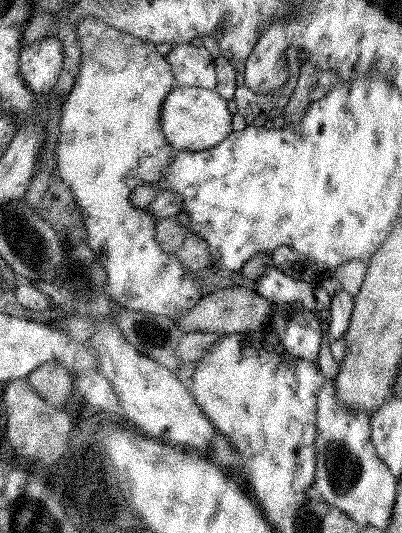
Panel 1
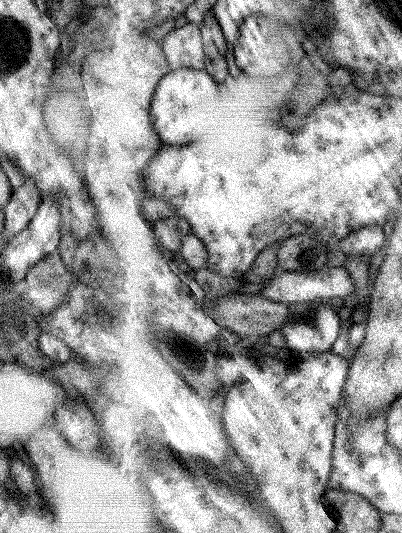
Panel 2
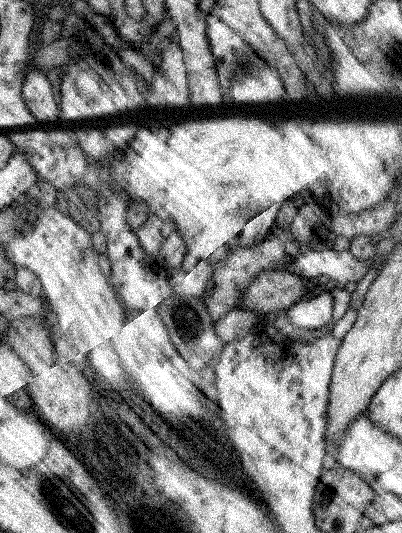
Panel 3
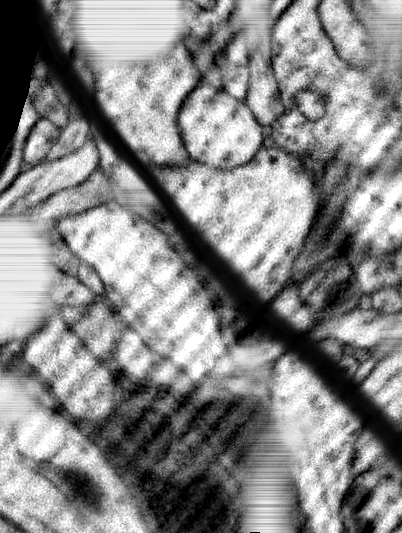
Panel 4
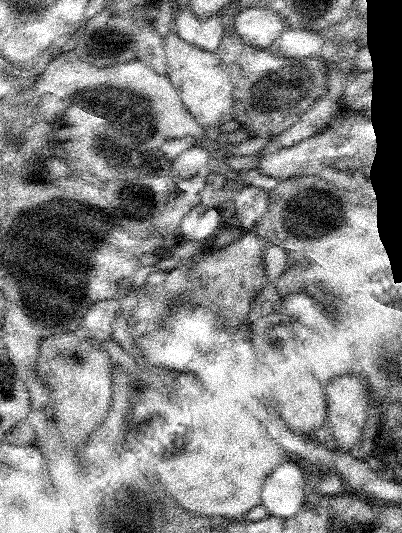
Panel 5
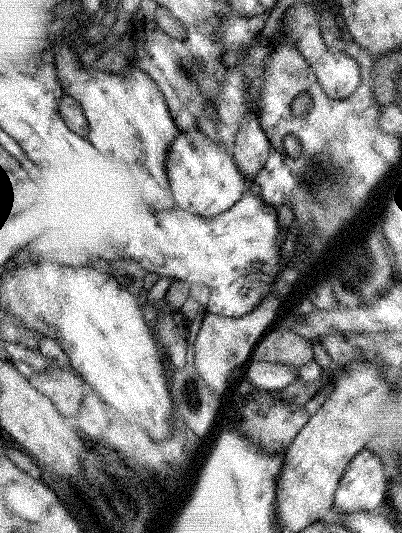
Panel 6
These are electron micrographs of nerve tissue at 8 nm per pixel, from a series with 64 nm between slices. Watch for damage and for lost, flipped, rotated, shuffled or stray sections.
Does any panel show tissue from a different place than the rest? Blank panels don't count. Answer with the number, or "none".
5

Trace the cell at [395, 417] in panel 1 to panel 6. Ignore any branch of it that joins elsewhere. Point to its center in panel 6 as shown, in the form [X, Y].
[363, 489]

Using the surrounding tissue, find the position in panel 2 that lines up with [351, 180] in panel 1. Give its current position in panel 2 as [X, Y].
[359, 160]

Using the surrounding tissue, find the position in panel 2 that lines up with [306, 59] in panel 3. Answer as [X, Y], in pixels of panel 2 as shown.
[312, 21]

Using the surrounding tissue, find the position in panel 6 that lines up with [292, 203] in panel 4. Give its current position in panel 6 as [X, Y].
[267, 242]

